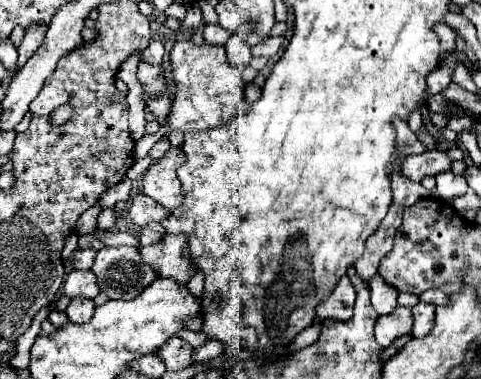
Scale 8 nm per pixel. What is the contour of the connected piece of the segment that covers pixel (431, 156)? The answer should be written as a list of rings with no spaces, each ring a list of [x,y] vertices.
[[[429,150],[429,154],[407,156],[405,166],[401,166],[401,174],[413,182],[421,182],[425,176],[435,176],[447,172],[451,168],[451,160],[441,150]]]

